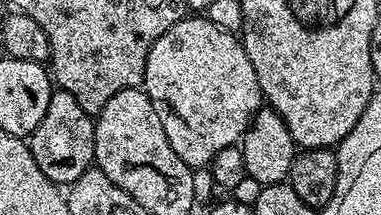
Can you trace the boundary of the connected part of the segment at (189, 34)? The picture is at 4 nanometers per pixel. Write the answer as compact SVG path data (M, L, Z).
M184 16L155 41L153 48L149 48L141 89L149 96L153 108L157 108L161 128L165 128L169 144L173 144L173 152L192 168L210 167L213 156L217 156L221 148L236 145L261 106L257 72L253 72L253 64L249 64L242 41L217 28L217 24L205 16Z

